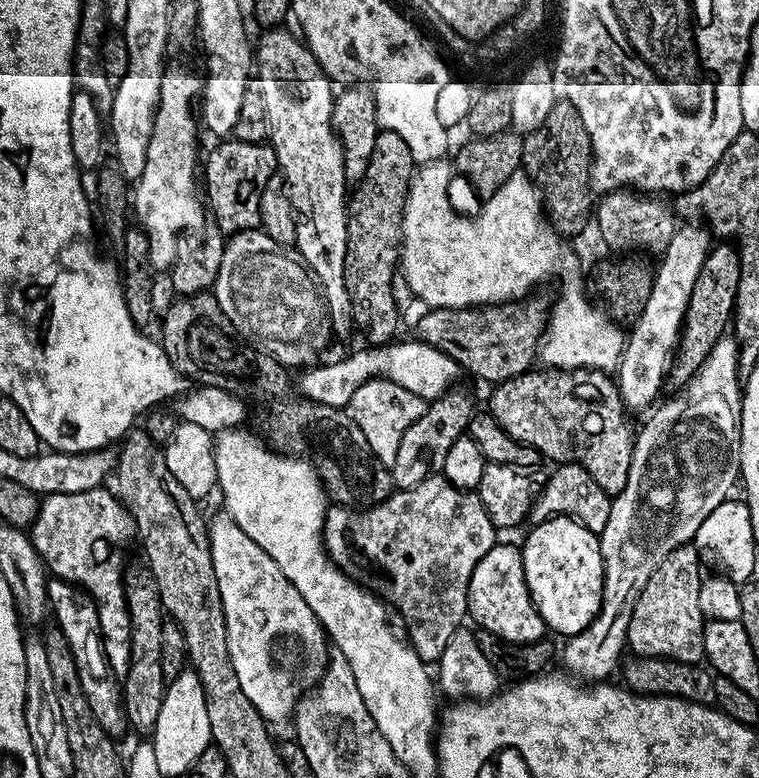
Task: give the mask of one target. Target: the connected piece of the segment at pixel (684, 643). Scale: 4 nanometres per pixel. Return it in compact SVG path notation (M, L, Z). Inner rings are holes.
M683 544L666 558L650 574L650 582L638 594L638 602L632 611L628 627L627 647L640 658L667 658L687 664L700 664L704 660L704 626L706 617L698 606L698 590L702 579L702 561L695 545Z

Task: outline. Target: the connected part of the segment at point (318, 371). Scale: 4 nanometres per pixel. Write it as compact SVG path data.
M419 338L411 339L402 344L389 342L383 346L363 346L364 348L358 349L353 356L348 356L345 360L336 360L333 364L317 363L299 373L299 395L315 404L347 409L348 399L354 394L354 390L358 390L358 386L371 380L382 379L410 390L410 394L418 394L418 398L426 402L436 400L455 385L452 383L462 375L462 369L454 358L450 358L450 354L425 344Z

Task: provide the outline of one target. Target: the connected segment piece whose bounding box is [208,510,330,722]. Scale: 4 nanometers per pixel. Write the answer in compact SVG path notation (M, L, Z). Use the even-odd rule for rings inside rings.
M220 510L220 513L210 520L208 539L212 542L214 578L218 582L228 631L230 662L234 662L234 674L238 674L242 694L250 698L250 702L260 711L265 721L284 720L287 716L289 719L295 713L296 705L302 699L302 693L311 689L323 676L330 659L330 641L318 622L314 610L306 606L306 598L302 598L302 594L294 590L286 574L282 574L282 570L277 567L274 558L263 552L240 529L238 522L232 520L227 511Z

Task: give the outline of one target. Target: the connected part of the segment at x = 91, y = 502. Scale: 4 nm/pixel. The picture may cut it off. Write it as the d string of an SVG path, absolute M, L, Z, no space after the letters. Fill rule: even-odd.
M101 486L82 493L50 493L40 501L40 512L32 523L30 537L45 569L55 579L79 586L96 602L96 613L100 619L100 644L113 676L122 678L130 670L130 610L124 593L124 547L137 539L136 524L128 509L120 503L117 493Z

